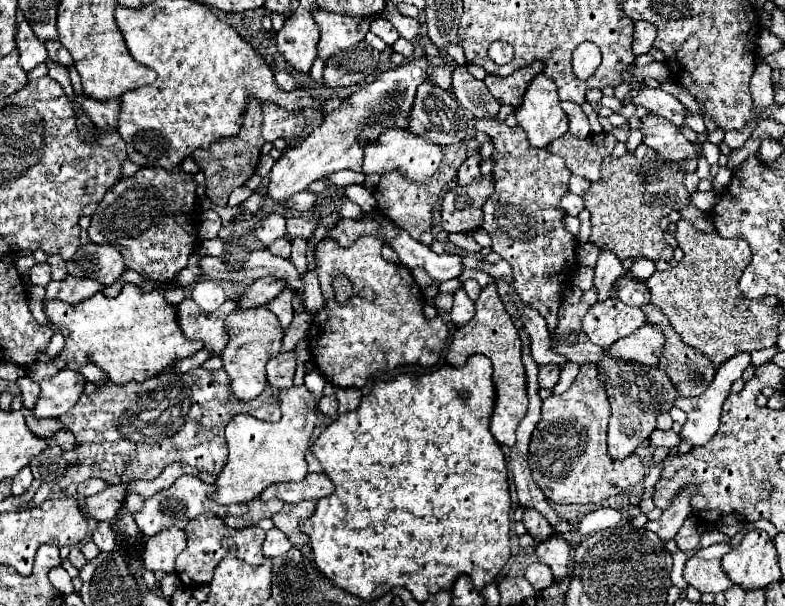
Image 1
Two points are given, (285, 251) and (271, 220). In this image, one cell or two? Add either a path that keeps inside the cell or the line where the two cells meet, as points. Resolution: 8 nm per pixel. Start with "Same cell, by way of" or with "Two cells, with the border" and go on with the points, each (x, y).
Two cells, with the border (267, 247), (271, 245), (271, 243), (274, 243), (276, 240), (282, 239), (286, 236)

